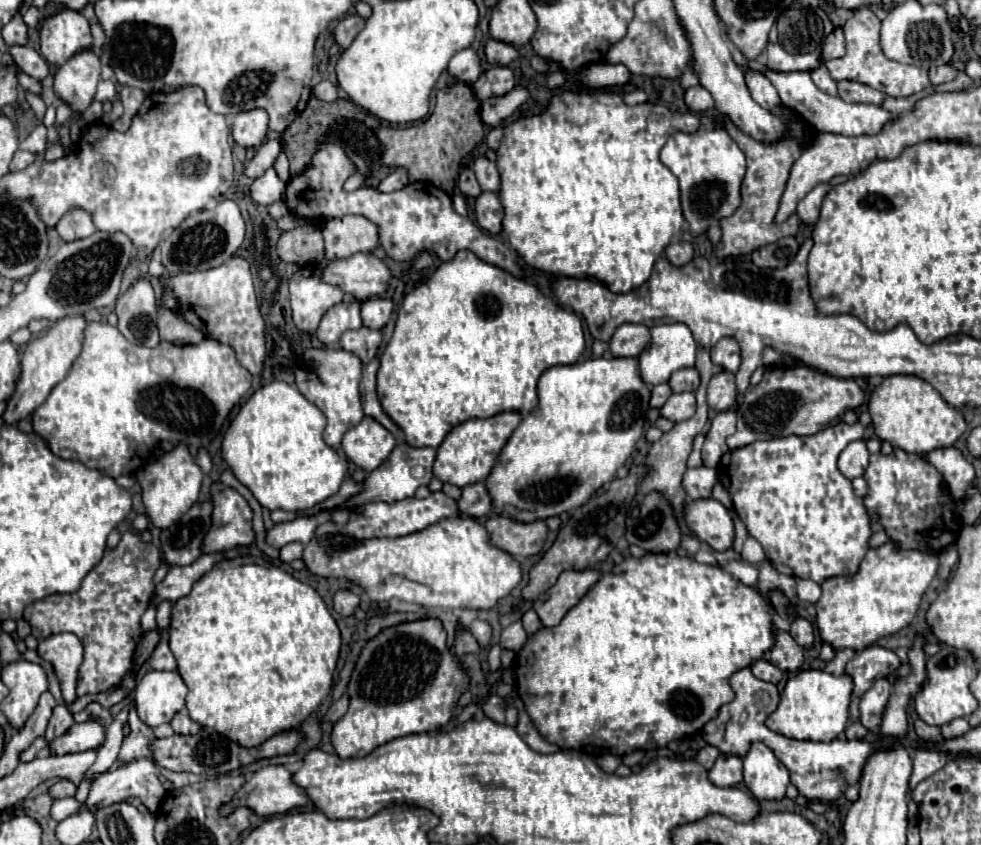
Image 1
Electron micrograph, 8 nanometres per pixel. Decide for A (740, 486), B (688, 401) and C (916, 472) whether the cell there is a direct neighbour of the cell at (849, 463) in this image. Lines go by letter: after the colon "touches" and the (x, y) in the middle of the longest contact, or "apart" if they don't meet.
A: touches (839, 455)
B: apart
C: touches (867, 465)

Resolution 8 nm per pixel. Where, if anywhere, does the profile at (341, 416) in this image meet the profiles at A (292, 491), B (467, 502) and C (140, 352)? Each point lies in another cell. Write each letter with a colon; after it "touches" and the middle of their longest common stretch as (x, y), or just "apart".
A: touches (321, 412)
B: apart
C: apart

